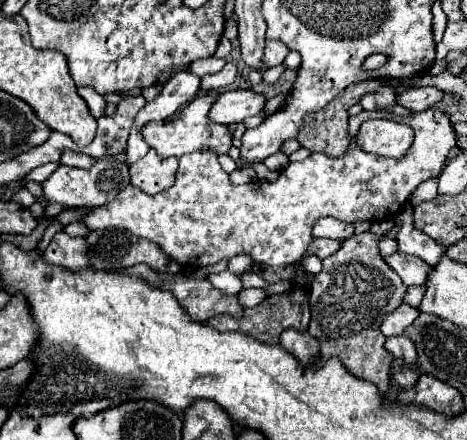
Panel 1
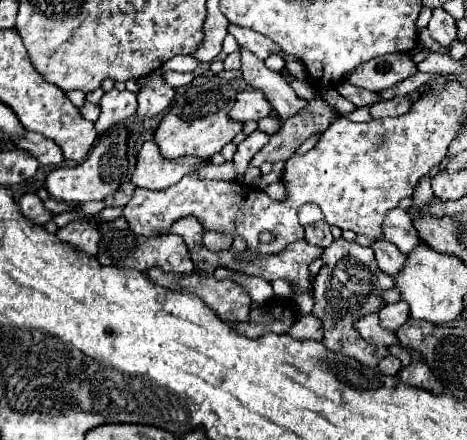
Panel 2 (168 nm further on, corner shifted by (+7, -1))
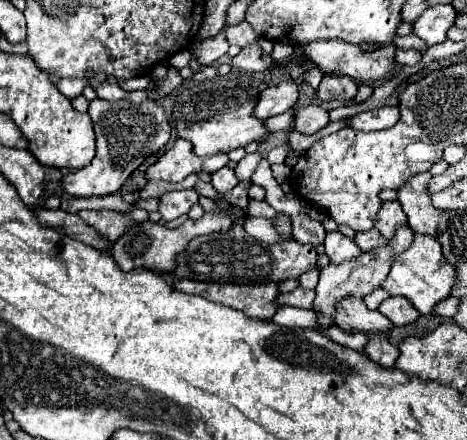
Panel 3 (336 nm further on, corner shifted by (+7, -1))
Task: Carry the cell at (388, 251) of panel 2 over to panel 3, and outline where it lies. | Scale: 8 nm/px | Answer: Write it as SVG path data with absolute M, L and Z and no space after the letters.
M370 229L370 231L356 233L354 241L356 241L356 245L358 245L362 251L372 251L372 249L376 249L376 247L382 247L386 239L380 235L380 231Z

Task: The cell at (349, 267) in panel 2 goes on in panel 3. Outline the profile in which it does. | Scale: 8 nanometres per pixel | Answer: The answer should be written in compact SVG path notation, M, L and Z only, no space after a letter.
M340 231L326 233L324 247L326 247L326 253L328 253L330 261L334 261L334 263L342 263L342 261L354 259L354 257L358 257L362 253L358 249L358 245L352 239L344 237Z

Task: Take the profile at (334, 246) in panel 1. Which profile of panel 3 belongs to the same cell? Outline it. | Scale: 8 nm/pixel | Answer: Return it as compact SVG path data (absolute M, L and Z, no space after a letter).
M244 217L234 221L234 227L226 233L212 233L194 237L188 247L176 255L176 269L168 275L172 279L190 279L202 283L236 283L236 285L256 285L270 281L298 279L302 273L316 265L316 249L312 245L302 245L294 239L268 245L244 231Z

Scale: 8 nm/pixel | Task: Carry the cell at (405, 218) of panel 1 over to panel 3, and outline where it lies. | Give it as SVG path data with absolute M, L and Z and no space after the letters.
M386 201L382 203L376 219L374 219L374 227L386 237L392 239L394 231L398 225L406 223L406 215L402 211L402 205L398 201Z

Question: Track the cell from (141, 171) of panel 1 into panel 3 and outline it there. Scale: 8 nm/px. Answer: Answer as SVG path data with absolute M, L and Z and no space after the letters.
M178 139L146 173L148 181L170 181L170 183L178 183L184 177L188 177L190 173L200 173L200 171L208 171L214 173L222 167L228 165L228 155L226 153L216 153L210 155L206 159L196 157L192 153L192 143Z

